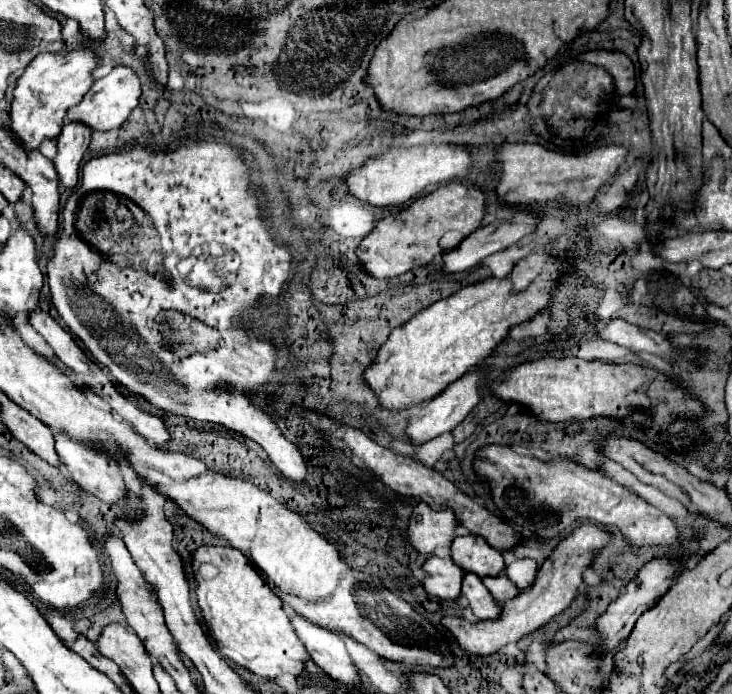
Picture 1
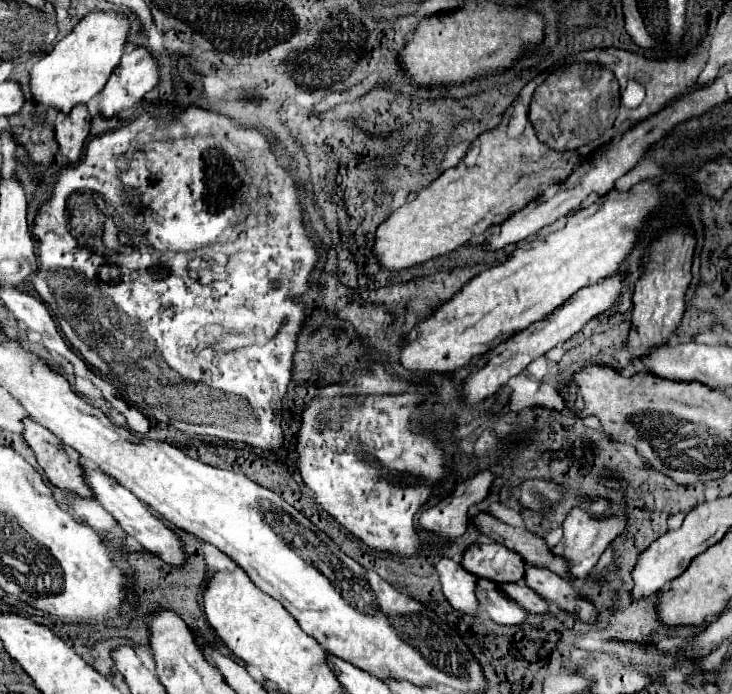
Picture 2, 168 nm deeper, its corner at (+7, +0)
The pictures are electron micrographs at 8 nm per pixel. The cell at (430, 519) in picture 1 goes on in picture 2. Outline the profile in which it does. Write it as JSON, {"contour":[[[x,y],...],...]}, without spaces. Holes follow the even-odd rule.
{"contour":[[[480,472],[474,478],[464,480],[450,496],[420,514],[420,526],[440,538],[454,540],[462,536],[468,526],[466,510],[488,496],[492,480],[494,476],[490,472]]]}

